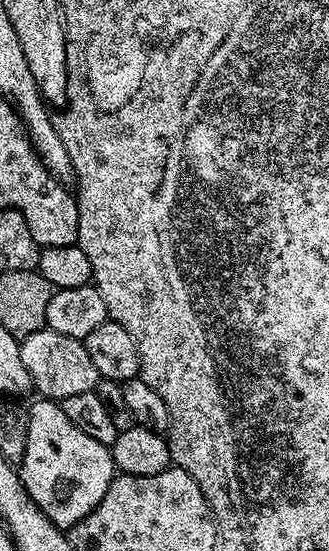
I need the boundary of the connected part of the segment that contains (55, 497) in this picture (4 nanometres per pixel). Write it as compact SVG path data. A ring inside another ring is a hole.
M43 397L37 400L33 407L27 408L26 453L24 460L18 464L20 480L22 485L26 485L26 493L30 493L30 497L40 506L42 513L50 517L54 526L72 529L93 511L102 497L106 497L106 489L114 478L112 453L109 447L94 441L94 437L89 437L82 433L82 429L76 428L68 420L66 413L62 413L59 402Z

